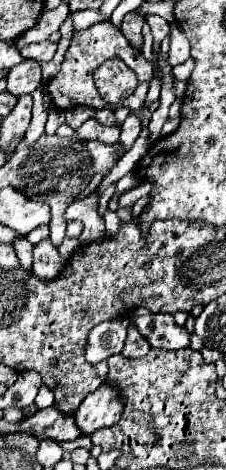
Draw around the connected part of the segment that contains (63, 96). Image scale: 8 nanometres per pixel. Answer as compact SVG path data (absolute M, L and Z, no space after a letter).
M102 21L102 23L94 23L92 27L88 27L86 31L76 33L76 37L72 39L60 73L48 81L48 93L52 97L52 103L56 105L56 109L70 109L76 105L88 105L94 109L102 109L104 107L104 99L100 97L100 93L96 91L94 85L94 71L107 59L120 57L126 61L128 67L132 67L132 71L138 75L138 87L136 91L122 103L124 107L128 107L130 111L140 111L144 107L146 101L146 93L150 89L150 81L152 81L152 65L142 57L142 55L134 55L136 51L128 45L128 41L124 39L124 35L120 33L120 29L116 25L112 25L110 21Z

